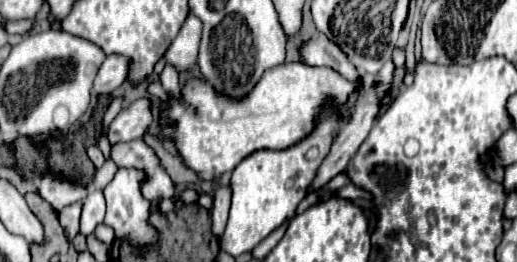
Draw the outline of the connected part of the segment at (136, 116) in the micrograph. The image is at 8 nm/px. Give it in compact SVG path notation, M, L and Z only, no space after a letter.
M149 98L135 100L129 108L123 108L117 118L109 126L109 140L111 142L129 142L135 138L143 138L153 122L153 110Z

